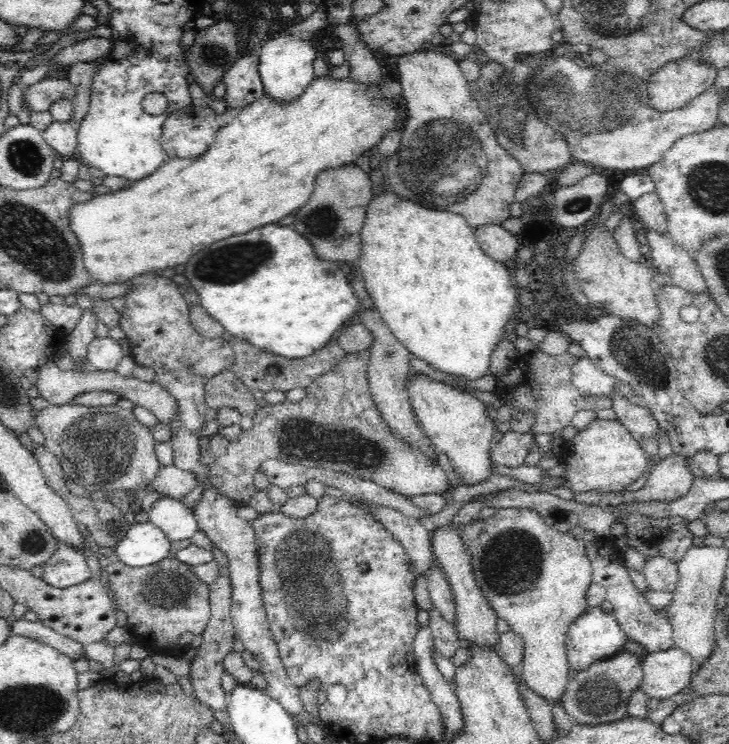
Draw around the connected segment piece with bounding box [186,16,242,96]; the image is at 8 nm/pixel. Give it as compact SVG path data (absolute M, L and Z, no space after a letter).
M218 16L215 23L196 30L195 39L189 45L187 54L187 64L191 69L190 79L198 83L206 96L212 94L214 85L222 80L226 72L236 63L239 52L238 40L236 40L236 25Z

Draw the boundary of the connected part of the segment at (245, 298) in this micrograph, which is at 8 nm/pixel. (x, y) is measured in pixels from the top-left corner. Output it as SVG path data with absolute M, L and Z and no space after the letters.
M276 224L260 226L260 228L256 228L256 230L248 232L248 234L238 234L238 236L232 236L232 238L226 238L226 240L220 240L220 242L210 244L208 248L200 250L198 254L194 254L194 256L186 262L186 270L184 270L183 274L186 274L186 278L190 281L191 288L198 293L199 304L204 307L204 310L206 310L206 313L210 315L210 317L220 322L220 325L224 327L225 333L246 340L248 343L261 350L278 354L289 359L304 358L320 350L320 348L328 346L342 330L344 322L352 320L363 307L358 296L354 294L352 288L350 288L350 284L346 282L342 270L336 266L336 263L322 261L321 258L316 258L314 248L310 246L308 240L304 242L304 238L302 238L298 232L294 232L294 230L286 228L286 226L276 226Z

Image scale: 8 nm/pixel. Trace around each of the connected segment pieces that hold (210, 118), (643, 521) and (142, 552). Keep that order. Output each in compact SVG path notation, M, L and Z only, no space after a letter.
M203 102L194 103L182 110L177 110L166 116L160 142L167 158L196 158L204 154L212 144L218 130L226 126L235 116L235 109L228 109L218 114L213 108Z
M624 514L622 518L618 518L618 522L625 524L627 528L624 538L628 541L629 547L640 552L644 560L650 559L652 556L662 556L677 563L690 550L690 546L694 546L692 542L695 536L687 527L689 521L682 516L650 518L645 514Z
M135 522L114 546L117 560L132 568L148 566L165 559L171 543L166 535L152 523Z

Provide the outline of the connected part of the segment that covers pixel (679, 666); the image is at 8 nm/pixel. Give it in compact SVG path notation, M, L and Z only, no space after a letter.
M674 646L668 650L648 653L641 662L640 668L643 671L643 679L639 687L647 694L648 698L666 700L673 697L690 683L693 674L692 663L693 658L689 654Z

